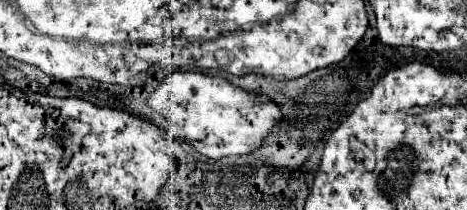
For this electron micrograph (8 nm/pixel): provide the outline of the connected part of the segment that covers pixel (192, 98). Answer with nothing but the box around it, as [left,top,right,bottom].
[147,71,281,159]

